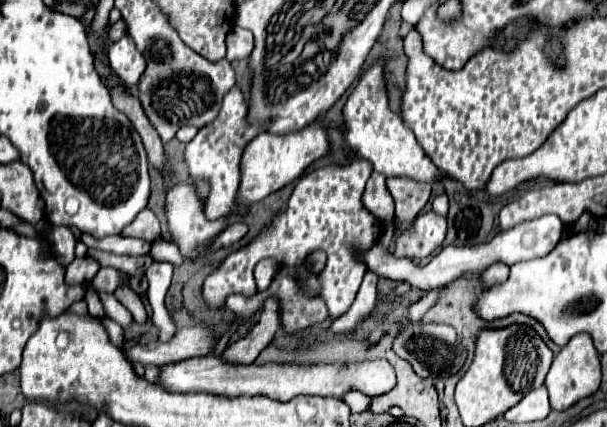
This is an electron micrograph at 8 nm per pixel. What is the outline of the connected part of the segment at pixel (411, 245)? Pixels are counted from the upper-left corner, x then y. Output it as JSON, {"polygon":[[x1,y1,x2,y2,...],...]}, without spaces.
{"polygon":[[428,211,414,219,408,233,398,237,396,241,396,257,410,259,426,259,436,249,442,247,446,237,446,219]]}

